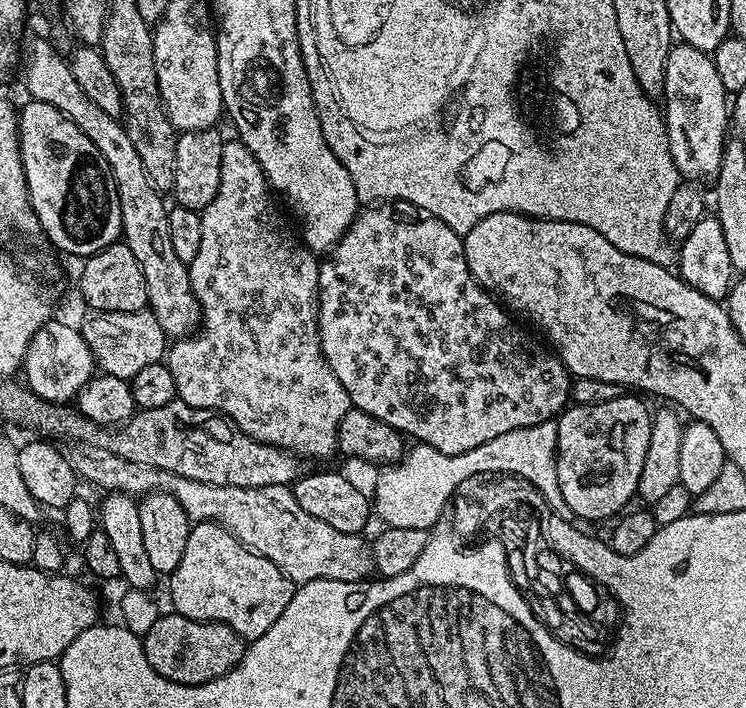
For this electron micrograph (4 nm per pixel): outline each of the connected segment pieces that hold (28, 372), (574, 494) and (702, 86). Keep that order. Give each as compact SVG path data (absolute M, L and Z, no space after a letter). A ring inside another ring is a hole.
M53 318L40 327L38 334L34 334L24 355L22 376L25 376L23 379L27 387L40 400L68 404L75 401L77 394L87 386L96 371L96 360L90 346L86 346L86 338L82 338L79 327L71 328L59 318Z
M625 394L594 406L568 406L556 420L558 486L562 486L562 498L566 498L573 517L581 516L584 520L615 517L634 500L652 425L652 412L639 398L636 394Z
M683 42L673 43L666 58L662 111L670 154L679 175L689 181L699 181L700 176L715 177L724 144L730 138L730 93L722 86L709 53Z

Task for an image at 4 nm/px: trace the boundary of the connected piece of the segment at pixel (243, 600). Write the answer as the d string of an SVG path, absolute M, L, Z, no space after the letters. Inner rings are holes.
M213 520L192 524L190 538L186 538L186 550L182 553L182 562L167 577L168 592L172 595L172 604L177 613L191 620L213 620L225 624L239 634L246 642L258 639L286 610L294 591L292 581L266 558L254 554L234 534L230 534L222 525Z

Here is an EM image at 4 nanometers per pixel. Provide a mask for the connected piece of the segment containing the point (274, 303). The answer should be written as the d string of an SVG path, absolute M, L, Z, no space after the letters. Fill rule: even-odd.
M238 138L225 139L222 146L222 170L218 182L218 194L214 194L214 202L206 206L200 213L202 218L202 243L198 246L198 255L194 262L188 265L188 281L192 287L192 293L200 304L200 326L198 331L190 336L177 339L176 344L167 349L166 363L170 374L174 374L174 386L176 395L191 408L210 408L214 412L228 417L233 424L237 424L250 438L258 442L266 442L270 446L284 448L287 452L295 452L301 458L312 460L324 460L333 451L337 451L338 426L344 415L352 407L346 390L342 390L342 382L330 370L330 362L322 354L320 335L318 334L318 306L316 296L320 292L318 286L318 274L320 273L320 260L317 253L310 251L304 245L303 239L294 231L293 225L284 221L282 213L276 209L274 193L268 187L268 180L264 177L262 166L258 166L258 158L246 150L246 146Z

